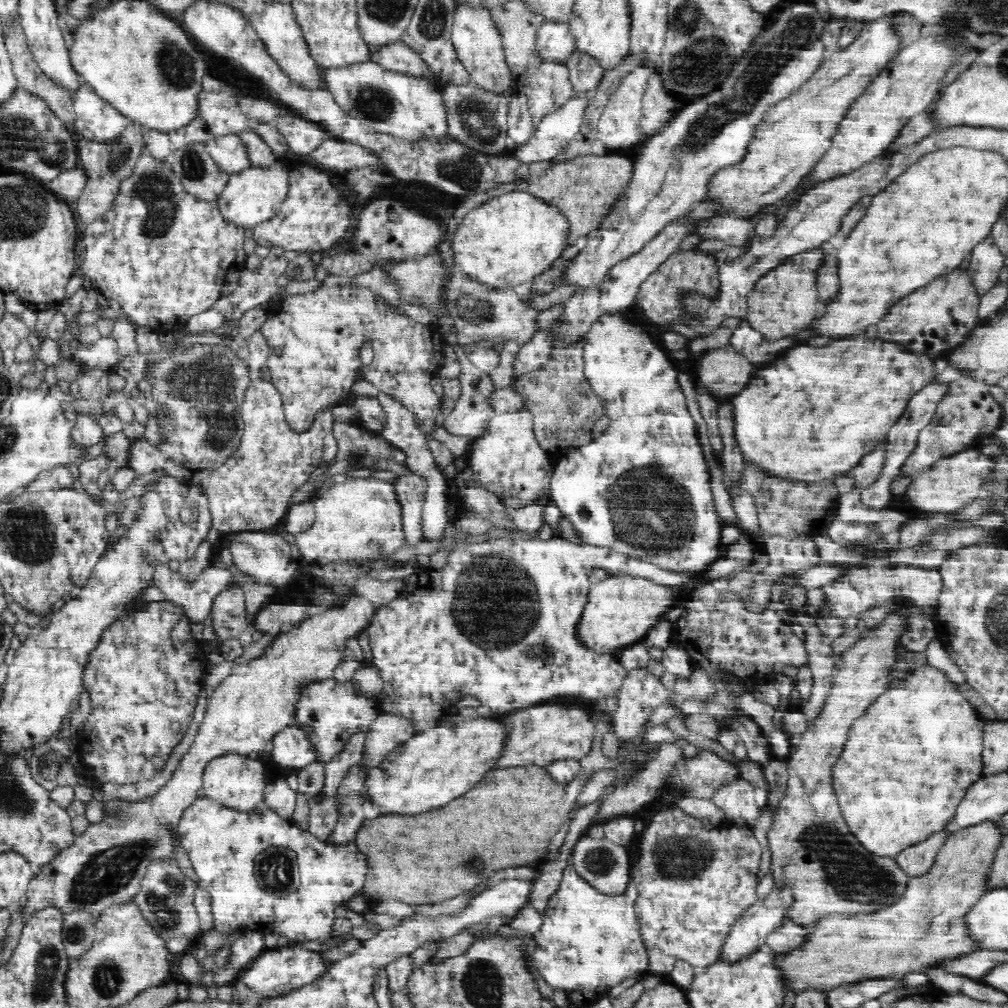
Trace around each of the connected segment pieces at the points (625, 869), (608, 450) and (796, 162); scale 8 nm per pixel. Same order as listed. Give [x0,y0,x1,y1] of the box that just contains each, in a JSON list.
[[573,836,631,894],[548,313,722,573],[710,13,922,219]]

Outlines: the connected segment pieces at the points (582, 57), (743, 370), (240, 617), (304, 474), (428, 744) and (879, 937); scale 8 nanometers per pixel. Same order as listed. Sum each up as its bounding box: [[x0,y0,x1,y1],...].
[[564,50,603,92],[696,343,752,400],[211,585,247,641],[206,378,333,534],[363,716,504,816],[778,819,1005,993]]

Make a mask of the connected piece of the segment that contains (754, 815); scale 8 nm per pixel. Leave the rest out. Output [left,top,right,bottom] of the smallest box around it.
[713,779,761,829]

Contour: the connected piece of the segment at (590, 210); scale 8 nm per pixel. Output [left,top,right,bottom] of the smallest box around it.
[525,154,634,245]

